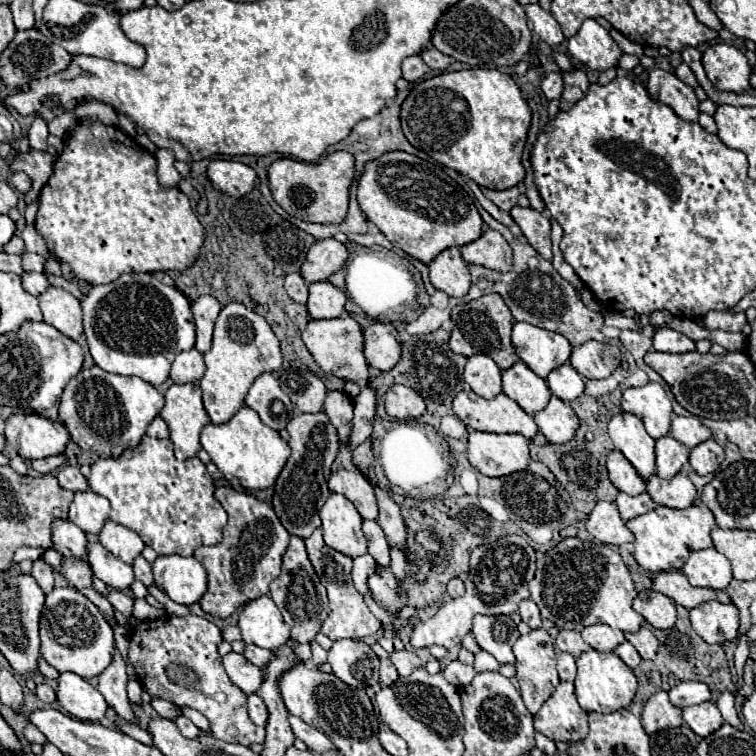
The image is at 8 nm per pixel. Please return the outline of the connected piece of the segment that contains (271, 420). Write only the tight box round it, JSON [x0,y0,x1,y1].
[245,373,293,431]

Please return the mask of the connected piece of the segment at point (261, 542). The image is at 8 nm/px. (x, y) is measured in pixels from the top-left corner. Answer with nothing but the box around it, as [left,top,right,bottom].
[195,487,289,619]

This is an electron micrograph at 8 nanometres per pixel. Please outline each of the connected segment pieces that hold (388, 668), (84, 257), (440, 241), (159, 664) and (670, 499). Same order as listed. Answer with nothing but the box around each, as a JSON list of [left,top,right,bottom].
[[379,659,399,685],[35,121,205,287],[357,151,483,263],[129,617,265,745],[647,473,695,509]]

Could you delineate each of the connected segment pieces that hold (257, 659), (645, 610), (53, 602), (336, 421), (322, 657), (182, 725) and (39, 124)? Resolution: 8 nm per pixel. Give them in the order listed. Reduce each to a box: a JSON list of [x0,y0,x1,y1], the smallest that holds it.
[[245,643,273,669],[633,591,677,629],[41,587,113,679],[323,391,353,443],[311,641,327,667],[175,715,201,739],[29,115,49,149]]

